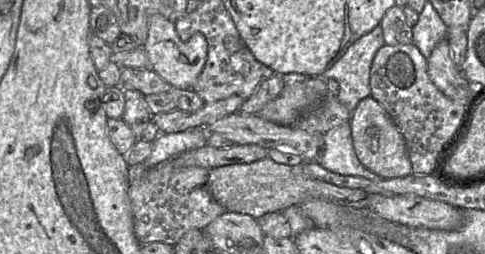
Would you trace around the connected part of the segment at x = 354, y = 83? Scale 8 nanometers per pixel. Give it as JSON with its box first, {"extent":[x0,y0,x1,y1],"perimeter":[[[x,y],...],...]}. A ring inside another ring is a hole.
{"extent":[281,24,386,113],"perimeter":[[[381,24],[376,26],[370,33],[362,36],[356,42],[351,44],[344,55],[321,76],[308,76],[300,73],[290,73],[281,75],[285,85],[292,85],[298,82],[304,82],[312,77],[323,77],[323,79],[334,79],[340,85],[340,93],[337,100],[343,104],[351,113],[358,104],[365,98],[371,96],[370,71],[374,57],[378,50],[386,45]]]}

